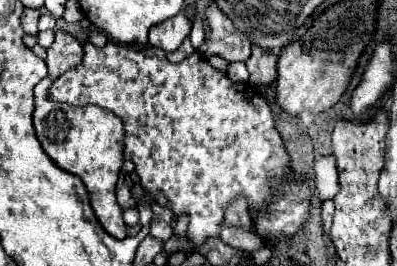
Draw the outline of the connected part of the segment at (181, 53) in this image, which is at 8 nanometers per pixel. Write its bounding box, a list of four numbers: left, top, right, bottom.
[167,38,195,62]

